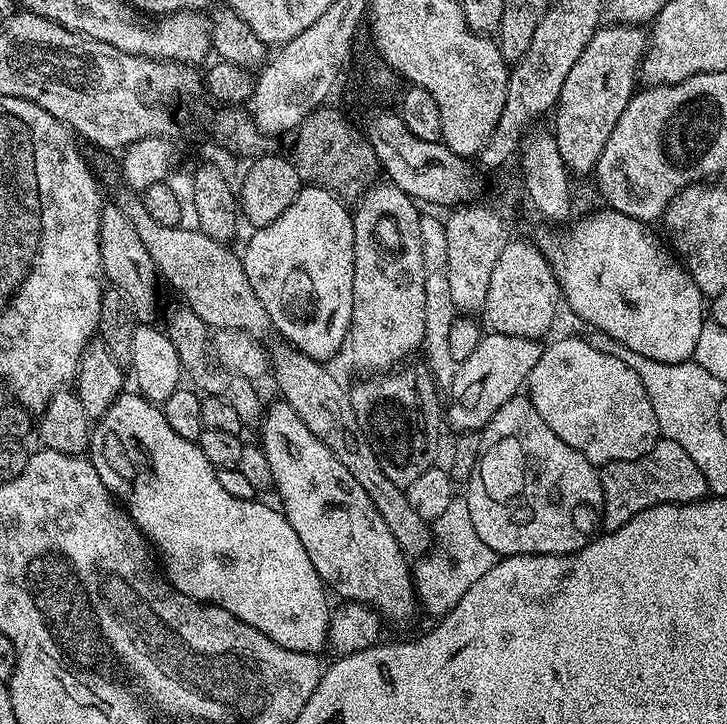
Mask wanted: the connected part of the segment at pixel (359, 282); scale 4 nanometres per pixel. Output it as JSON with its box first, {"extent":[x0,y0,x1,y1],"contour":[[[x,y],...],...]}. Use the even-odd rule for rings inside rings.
{"extent":[346,182,426,374],"contour":[[[377,182],[365,190],[364,195],[355,201],[352,212],[354,226],[354,306],[352,307],[352,328],[348,332],[346,352],[352,355],[352,364],[360,374],[379,374],[403,365],[411,352],[421,351],[423,331],[426,329],[426,270],[422,258],[422,238],[420,237],[421,209],[417,201],[407,196],[391,182]],[[383,216],[396,219],[396,232],[404,243],[400,256],[391,260],[380,253],[376,241],[376,227]]]}

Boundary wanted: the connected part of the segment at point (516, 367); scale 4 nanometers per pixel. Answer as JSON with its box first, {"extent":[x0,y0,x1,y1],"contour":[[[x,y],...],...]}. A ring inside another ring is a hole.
{"extent":[447,332,541,434],"contour":[[[501,332],[481,335],[474,354],[457,363],[456,376],[450,387],[452,400],[456,404],[449,408],[447,405],[447,423],[449,420],[460,434],[486,427],[490,418],[494,418],[494,414],[498,414],[498,410],[525,387],[530,370],[534,370],[541,351],[541,345],[534,340],[514,338]]]}

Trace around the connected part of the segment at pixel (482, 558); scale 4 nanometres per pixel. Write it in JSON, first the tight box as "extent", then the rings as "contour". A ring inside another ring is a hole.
{"extent":[414,498,498,618],"contour":[[[454,498],[450,506],[446,506],[443,514],[431,521],[432,548],[419,557],[414,564],[414,583],[416,595],[421,609],[424,608],[432,615],[432,618],[442,618],[458,602],[462,602],[462,594],[482,578],[496,565],[498,559],[494,550],[478,538],[478,530],[474,530],[474,521],[470,519],[470,506],[467,499]]]}

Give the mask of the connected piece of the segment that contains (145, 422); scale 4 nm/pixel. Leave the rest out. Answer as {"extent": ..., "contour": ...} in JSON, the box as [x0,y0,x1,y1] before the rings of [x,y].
{"extent":[90,390,330,654],"contour":[[[132,390],[125,391],[119,396],[110,406],[110,410],[106,410],[106,414],[95,421],[90,445],[90,459],[94,470],[98,470],[98,478],[102,478],[102,482],[108,487],[109,492],[128,511],[128,516],[148,537],[154,545],[155,551],[159,555],[161,552],[165,556],[164,564],[162,560],[163,571],[166,573],[168,581],[177,590],[190,598],[199,600],[201,604],[216,604],[220,608],[225,608],[230,614],[234,614],[234,618],[246,622],[246,626],[254,626],[254,630],[262,630],[262,634],[266,634],[266,638],[270,638],[270,642],[278,642],[278,646],[286,646],[286,650],[317,654],[325,651],[330,619],[329,593],[326,591],[326,585],[321,580],[318,570],[314,570],[314,562],[310,562],[310,554],[306,554],[306,546],[302,546],[298,534],[294,534],[294,526],[290,526],[285,520],[283,511],[277,510],[275,507],[272,509],[268,504],[260,504],[259,499],[243,500],[230,495],[222,486],[222,482],[218,482],[216,477],[218,470],[208,461],[206,454],[202,454],[199,443],[174,434],[170,422],[166,422],[163,411],[151,400],[147,400],[145,396]]]}

